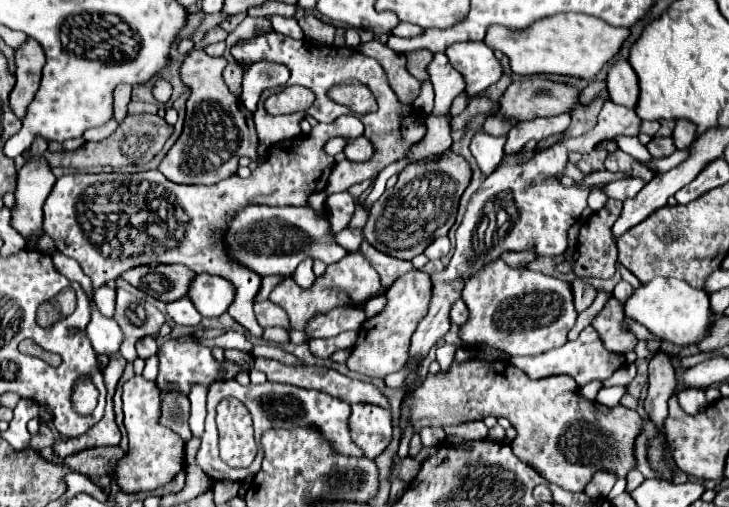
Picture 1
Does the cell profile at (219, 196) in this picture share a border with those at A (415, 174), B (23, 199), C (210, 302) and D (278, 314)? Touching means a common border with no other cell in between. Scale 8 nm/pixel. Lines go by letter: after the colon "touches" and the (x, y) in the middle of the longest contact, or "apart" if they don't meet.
A: apart
B: touches (43, 204)
C: touches (225, 279)
D: touches (256, 317)

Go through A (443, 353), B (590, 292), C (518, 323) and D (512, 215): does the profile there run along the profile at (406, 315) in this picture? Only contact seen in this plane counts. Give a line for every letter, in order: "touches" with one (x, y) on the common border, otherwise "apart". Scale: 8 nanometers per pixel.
A: apart
B: apart
C: apart
D: touches (423, 318)

